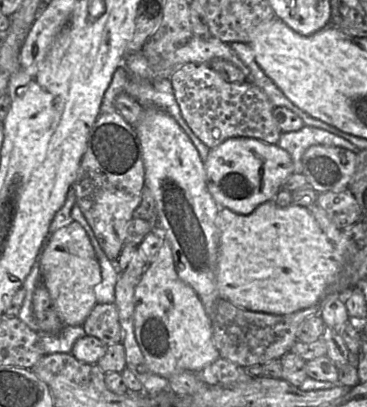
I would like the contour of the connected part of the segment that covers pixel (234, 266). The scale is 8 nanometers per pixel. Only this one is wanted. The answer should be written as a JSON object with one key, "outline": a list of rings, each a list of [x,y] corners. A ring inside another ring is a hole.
{"outline":[[[269,200],[249,215],[220,208],[217,222],[220,243],[216,282],[220,298],[245,310],[284,315],[318,304],[337,282],[346,258],[346,238],[343,230],[337,228],[317,204],[279,207]]]}

